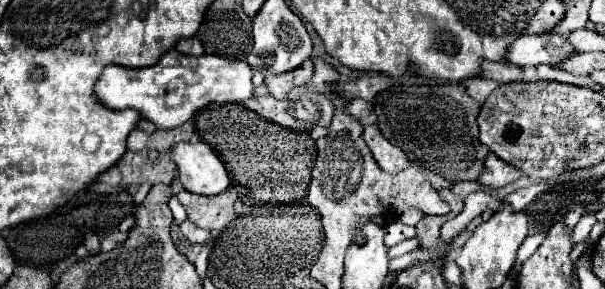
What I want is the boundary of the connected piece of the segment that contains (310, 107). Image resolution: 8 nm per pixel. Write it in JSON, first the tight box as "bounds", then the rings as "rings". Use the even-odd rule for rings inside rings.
{"bounds":[241,85,335,131],"rings":[[[309,85],[289,91],[285,99],[263,95],[251,97],[241,105],[265,117],[267,121],[297,131],[311,131],[315,125],[329,127],[335,113],[335,105],[331,103],[331,99]]]}

